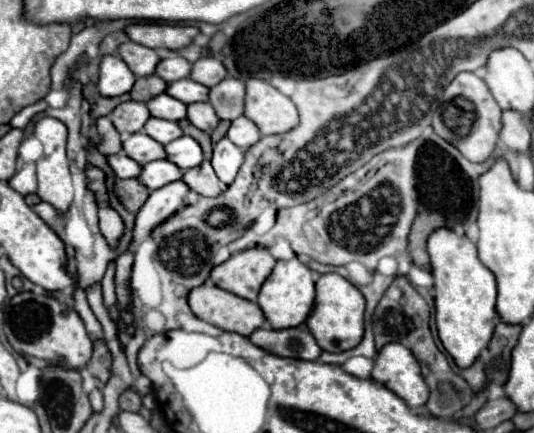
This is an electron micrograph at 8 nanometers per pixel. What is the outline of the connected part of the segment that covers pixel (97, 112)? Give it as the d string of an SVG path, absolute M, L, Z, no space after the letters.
M86 85L84 87L84 99L90 103L90 115L94 119L102 117L102 115L108 115L116 105L124 103L130 99L130 95L118 95L118 97L102 97L94 85Z

